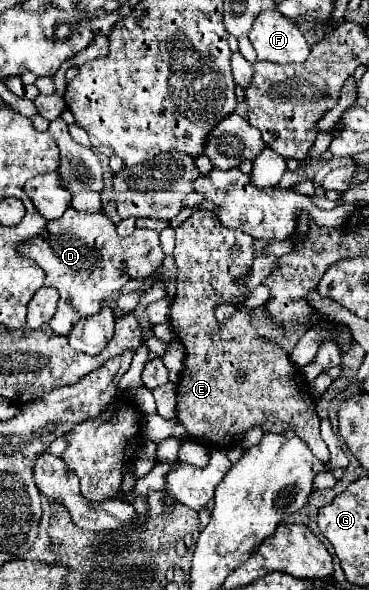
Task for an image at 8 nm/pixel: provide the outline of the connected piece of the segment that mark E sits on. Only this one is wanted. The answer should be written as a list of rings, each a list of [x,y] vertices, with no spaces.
[[[199,210],[189,220],[185,220],[181,226],[177,226],[175,230],[177,234],[177,242],[175,242],[175,250],[173,250],[173,260],[175,260],[175,266],[177,266],[177,282],[175,282],[175,288],[177,288],[177,296],[173,300],[173,306],[171,306],[171,326],[177,334],[177,338],[181,340],[181,344],[185,346],[185,368],[181,372],[181,382],[177,386],[177,420],[187,428],[187,434],[189,438],[195,438],[195,440],[201,440],[201,442],[209,442],[209,444],[215,444],[215,448],[229,448],[231,444],[237,442],[237,436],[241,436],[241,432],[253,428],[253,426],[261,426],[265,432],[285,432],[285,428],[297,428],[297,432],[301,432],[301,436],[305,436],[305,440],[309,440],[309,448],[313,448],[313,454],[319,458],[319,460],[329,460],[329,450],[323,442],[323,438],[319,436],[319,414],[315,410],[315,400],[311,396],[311,390],[309,386],[305,384],[305,376],[297,374],[299,370],[295,368],[295,364],[289,360],[289,356],[279,348],[279,346],[273,346],[271,342],[263,342],[261,338],[255,336],[255,328],[253,328],[253,312],[251,310],[245,310],[245,308],[239,308],[239,312],[229,318],[225,324],[217,324],[215,320],[215,306],[217,304],[223,304],[223,302],[235,302],[239,306],[239,298],[241,294],[249,292],[245,288],[237,288],[235,286],[235,278],[239,276],[245,276],[253,264],[253,238],[241,230],[231,230],[231,228],[225,228],[221,226],[219,218],[214,211]]]

